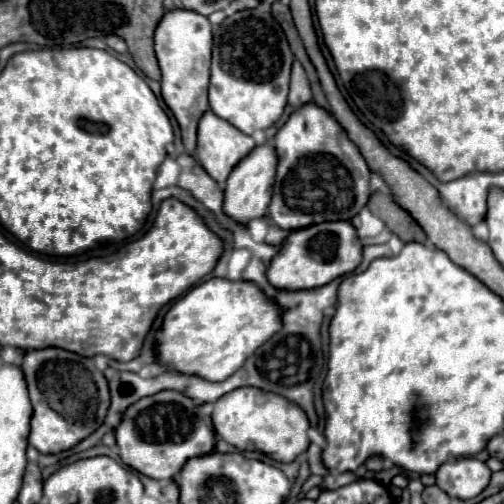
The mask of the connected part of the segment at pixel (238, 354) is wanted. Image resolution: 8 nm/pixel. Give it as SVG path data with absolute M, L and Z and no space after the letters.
M215 277L199 283L171 305L171 309L163 317L161 329L155 333L153 351L157 363L167 371L177 371L181 375L219 383L225 381L229 375L233 375L243 365L243 361L279 329L281 329L279 307L271 299L267 299L255 283L227 281Z

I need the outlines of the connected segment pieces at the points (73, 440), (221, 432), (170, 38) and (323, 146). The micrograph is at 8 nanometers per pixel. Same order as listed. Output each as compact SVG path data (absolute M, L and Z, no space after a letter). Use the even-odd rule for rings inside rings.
M47 347L27 351L19 367L27 381L33 405L29 445L37 451L59 453L71 449L103 423L109 409L109 387L93 359L59 347Z
M239 387L213 403L211 421L215 433L239 451L261 451L275 461L291 463L309 447L307 415L291 401L277 393L259 391L257 387ZM261 393L261 399L259 399Z
M181 9L167 11L155 31L155 53L163 73L161 95L181 127L183 145L185 151L191 153L191 157L195 157L195 147L197 147L197 123L203 117L203 113L209 109L207 89L209 89L209 69L211 69L211 45L213 45L213 35L209 19L193 11L181 11Z
M315 103L291 113L273 139L277 153L277 175L269 219L287 231L303 229L323 221L351 221L369 201L369 167L359 149L349 141L333 115Z

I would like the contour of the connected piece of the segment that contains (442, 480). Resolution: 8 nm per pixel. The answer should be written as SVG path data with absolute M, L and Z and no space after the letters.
M461 457L457 461L443 463L435 473L437 485L455 499L477 497L489 483L491 471L483 461L473 457Z

